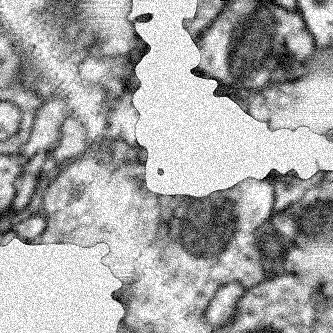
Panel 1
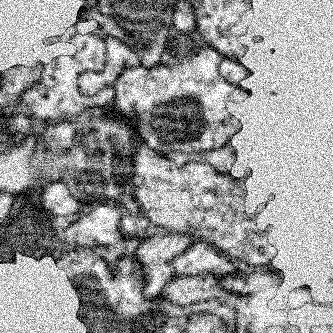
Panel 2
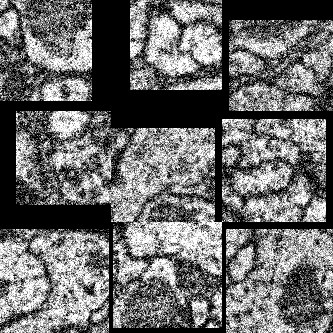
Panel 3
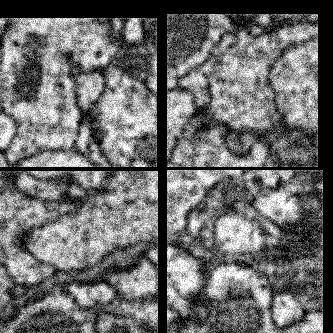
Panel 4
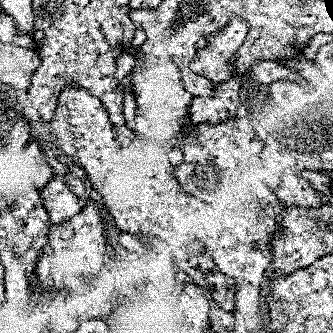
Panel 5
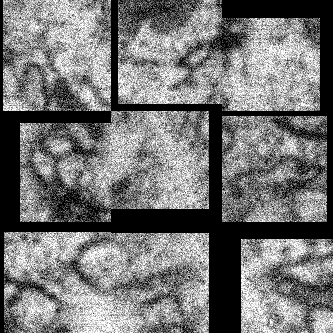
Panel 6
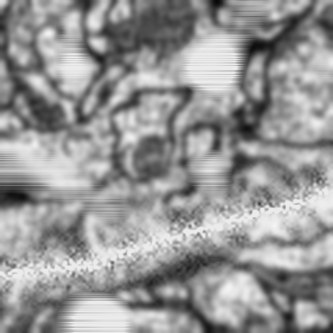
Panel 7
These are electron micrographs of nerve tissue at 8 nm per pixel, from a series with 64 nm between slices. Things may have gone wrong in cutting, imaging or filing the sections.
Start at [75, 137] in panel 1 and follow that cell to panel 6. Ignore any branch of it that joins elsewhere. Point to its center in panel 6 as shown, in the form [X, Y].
[158, 315]

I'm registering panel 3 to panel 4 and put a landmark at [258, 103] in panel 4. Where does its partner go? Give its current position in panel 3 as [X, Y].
[63, 256]

